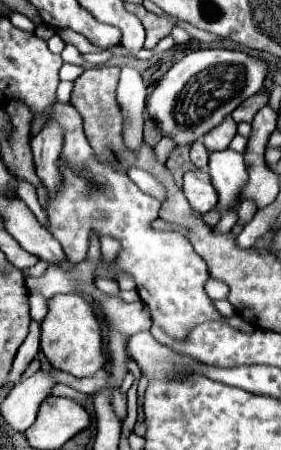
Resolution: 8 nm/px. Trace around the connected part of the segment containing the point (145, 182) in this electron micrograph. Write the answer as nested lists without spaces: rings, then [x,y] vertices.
[[[133,167],[133,169],[129,169],[127,175],[131,177],[131,181],[135,181],[135,185],[137,185],[141,191],[145,191],[145,193],[157,197],[159,201],[165,199],[165,189],[161,189],[161,183],[159,183],[151,173],[145,173],[143,169]]]

